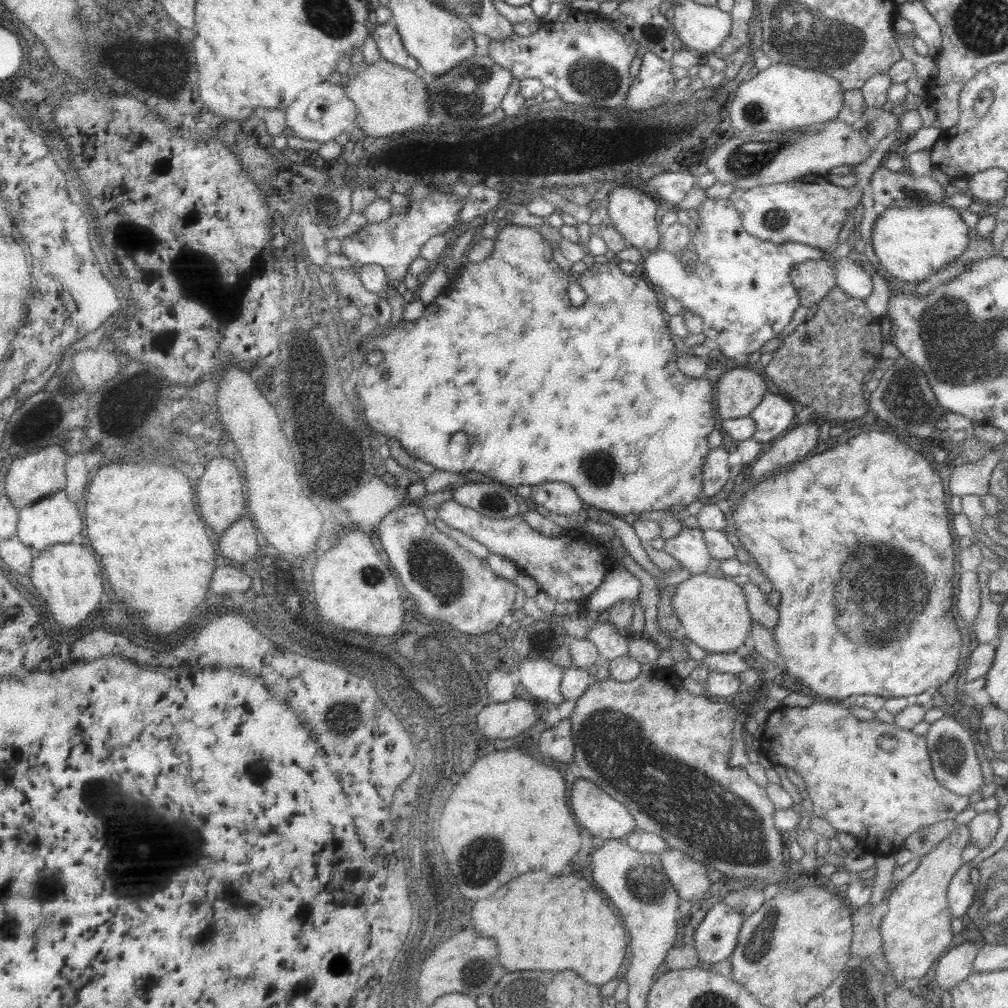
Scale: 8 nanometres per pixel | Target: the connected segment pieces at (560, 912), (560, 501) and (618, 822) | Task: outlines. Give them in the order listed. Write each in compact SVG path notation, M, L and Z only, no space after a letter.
M536 870L534 888L534 872L528 872L526 876L528 888L522 884L524 878L518 878L492 896L474 902L474 930L480 936L498 942L500 964L510 972L572 970L586 983L599 988L616 978L628 949L627 932L616 909L612 910L590 882L582 878L558 878Z
M547 482L531 486L532 494L529 502L532 506L544 506L552 514L572 515L586 508L580 496L568 484Z
M578 778L572 784L570 808L576 822L592 836L626 838L636 830L634 817L628 812L627 806L588 779Z

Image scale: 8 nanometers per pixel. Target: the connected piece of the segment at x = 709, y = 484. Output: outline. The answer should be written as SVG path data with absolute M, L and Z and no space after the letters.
M720 446L711 452L705 458L702 468L702 490L704 495L713 497L719 493L730 480L730 466L728 464L728 455L724 446Z

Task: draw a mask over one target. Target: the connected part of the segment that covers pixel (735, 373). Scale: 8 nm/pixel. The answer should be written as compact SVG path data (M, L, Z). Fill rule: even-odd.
M736 368L721 375L716 388L716 408L723 420L749 417L767 394L766 383L754 370Z

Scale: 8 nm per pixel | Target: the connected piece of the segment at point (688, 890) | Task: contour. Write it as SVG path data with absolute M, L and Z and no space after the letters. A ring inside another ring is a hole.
M667 849L662 855L659 856L661 862L661 868L664 875L670 881L670 884L674 886L678 898L681 902L687 900L694 904L697 900L700 900L702 896L707 894L710 887L710 880L708 880L708 872L706 872L706 865L696 862L690 858L688 854L681 852L680 850Z

